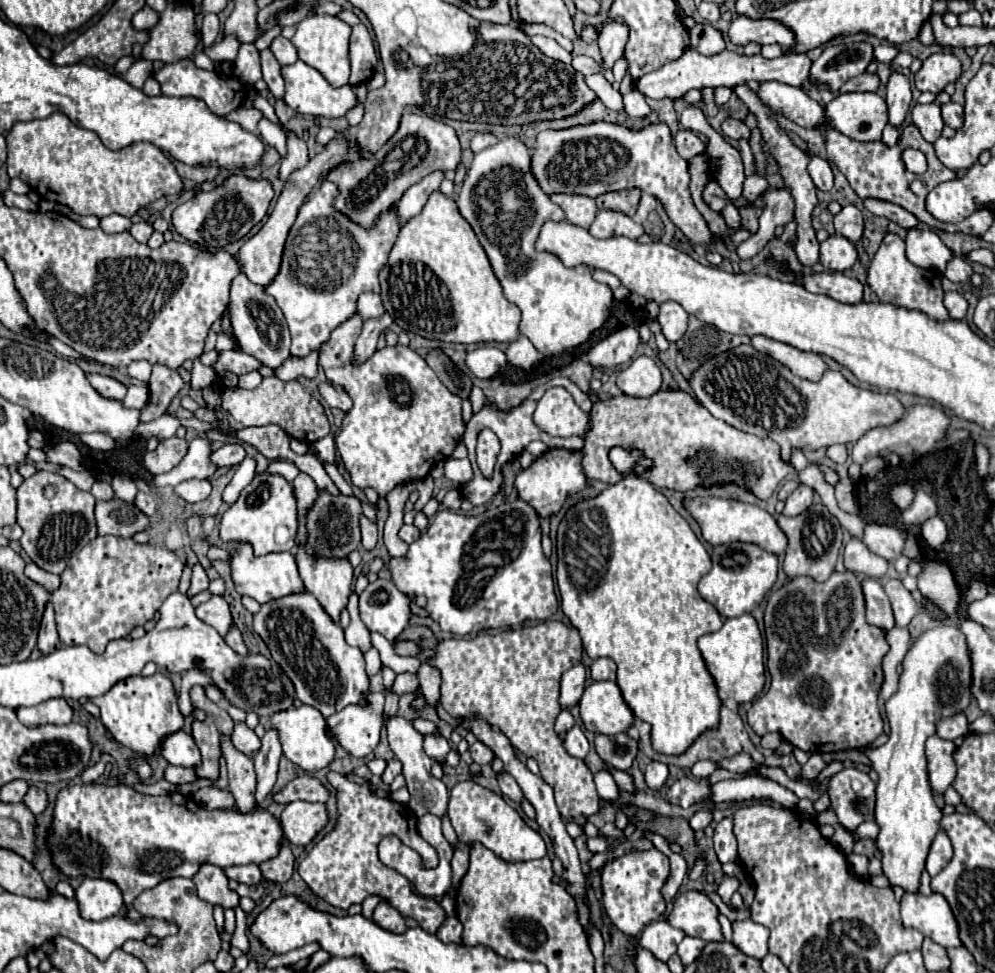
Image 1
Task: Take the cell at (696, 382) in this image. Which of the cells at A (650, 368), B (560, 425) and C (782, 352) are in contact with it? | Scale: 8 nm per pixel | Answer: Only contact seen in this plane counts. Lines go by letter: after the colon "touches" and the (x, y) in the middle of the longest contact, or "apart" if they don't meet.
A: apart
B: touches (741, 430)
C: touches (787, 366)

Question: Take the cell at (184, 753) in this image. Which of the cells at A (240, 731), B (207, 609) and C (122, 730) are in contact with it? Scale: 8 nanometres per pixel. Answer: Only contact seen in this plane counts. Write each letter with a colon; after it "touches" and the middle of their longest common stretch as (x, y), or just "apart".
A: apart
B: apart
C: touches (168, 736)

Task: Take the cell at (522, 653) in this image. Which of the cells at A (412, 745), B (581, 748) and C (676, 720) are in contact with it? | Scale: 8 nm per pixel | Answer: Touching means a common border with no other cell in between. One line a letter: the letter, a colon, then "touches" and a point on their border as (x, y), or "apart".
A: apart
B: touches (569, 753)
C: touches (580, 636)

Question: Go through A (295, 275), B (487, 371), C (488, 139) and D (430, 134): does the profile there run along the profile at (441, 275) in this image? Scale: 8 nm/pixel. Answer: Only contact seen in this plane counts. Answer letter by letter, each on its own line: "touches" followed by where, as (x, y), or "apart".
A: touches (387, 260)
B: touches (485, 343)
C: apart
D: apart

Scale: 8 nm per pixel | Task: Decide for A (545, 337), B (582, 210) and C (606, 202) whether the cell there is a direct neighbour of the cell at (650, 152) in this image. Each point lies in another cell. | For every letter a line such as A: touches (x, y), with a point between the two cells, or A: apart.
A: touches (534, 178)
B: touches (573, 193)
C: touches (619, 190)

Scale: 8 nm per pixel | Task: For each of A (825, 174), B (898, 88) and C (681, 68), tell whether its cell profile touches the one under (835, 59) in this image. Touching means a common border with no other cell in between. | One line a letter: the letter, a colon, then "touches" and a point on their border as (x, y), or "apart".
A: apart
B: apart
C: touches (809, 73)

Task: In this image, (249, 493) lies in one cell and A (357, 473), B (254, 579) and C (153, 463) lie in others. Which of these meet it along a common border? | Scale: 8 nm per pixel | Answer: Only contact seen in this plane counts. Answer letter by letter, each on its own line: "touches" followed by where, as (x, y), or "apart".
A: apart
B: touches (267, 553)
C: apart

